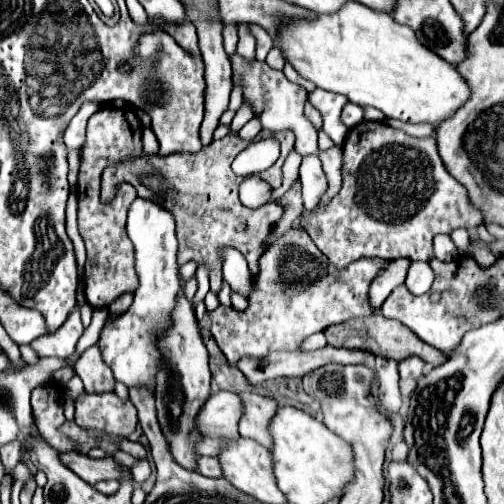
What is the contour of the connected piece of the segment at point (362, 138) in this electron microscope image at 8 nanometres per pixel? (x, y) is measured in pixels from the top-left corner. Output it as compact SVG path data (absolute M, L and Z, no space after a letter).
M360 122L350 132L352 134L348 134L342 144L344 166L340 192L324 210L314 214L304 210L300 214L304 230L336 268L346 268L360 258L408 258L430 262L434 258L432 238L436 234L450 233L456 228L472 229L483 223L481 212L470 206L464 186L446 172L434 138L414 138L384 122Z

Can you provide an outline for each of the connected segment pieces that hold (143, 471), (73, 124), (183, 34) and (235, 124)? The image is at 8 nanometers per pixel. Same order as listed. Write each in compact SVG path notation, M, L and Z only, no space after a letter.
M140 460L140 462L132 468L132 476L134 476L134 482L136 482L136 484L142 484L142 482L150 476L148 460Z
M86 102L86 104L80 108L80 112L70 120L70 124L68 124L66 132L64 132L64 144L66 144L68 152L82 148L82 144L84 144L84 132L86 132L86 122L88 122L88 118L90 118L98 108L100 108L100 104L96 104L96 102Z
M184 22L180 26L164 26L168 34L174 36L174 40L192 56L200 56L198 50L198 36L196 36L196 28L192 22Z
M242 108L242 110L238 110L236 112L236 116L234 116L234 120L232 120L232 124L230 124L230 134L236 134L248 120L252 118L252 112L250 112L250 108Z

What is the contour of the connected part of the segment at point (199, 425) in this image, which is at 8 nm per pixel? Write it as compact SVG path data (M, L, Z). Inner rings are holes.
M216 392L200 408L196 416L196 432L202 440L196 444L198 456L216 456L220 452L220 438L238 438L240 396L234 392Z

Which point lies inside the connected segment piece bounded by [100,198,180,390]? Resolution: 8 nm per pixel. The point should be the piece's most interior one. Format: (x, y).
(127, 344)

